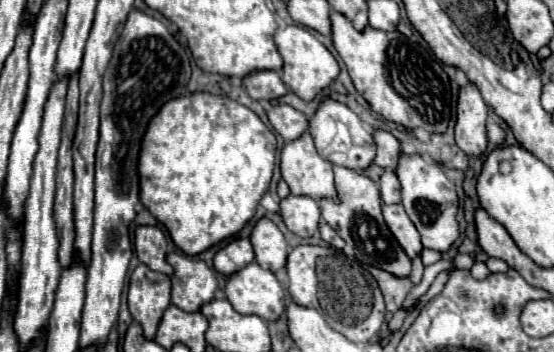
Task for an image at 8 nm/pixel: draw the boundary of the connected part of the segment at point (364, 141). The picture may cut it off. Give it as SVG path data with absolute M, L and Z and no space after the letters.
M323 97L315 115L309 119L309 133L315 139L315 147L321 157L335 165L345 165L349 169L365 169L373 163L375 157L375 143L371 137L371 129L343 103Z

